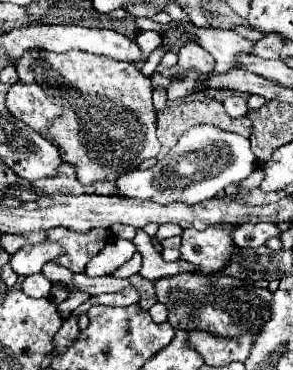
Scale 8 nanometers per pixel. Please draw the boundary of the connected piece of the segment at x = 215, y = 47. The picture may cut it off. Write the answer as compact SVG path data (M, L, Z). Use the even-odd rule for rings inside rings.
M193 27L193 35L199 37L199 43L205 51L209 51L215 61L217 67L213 67L211 73L207 75L223 75L231 69L239 69L241 65L237 63L237 55L241 53L251 53L253 43L249 39L243 39L239 33L235 31L223 31L223 29L203 29L203 27Z

